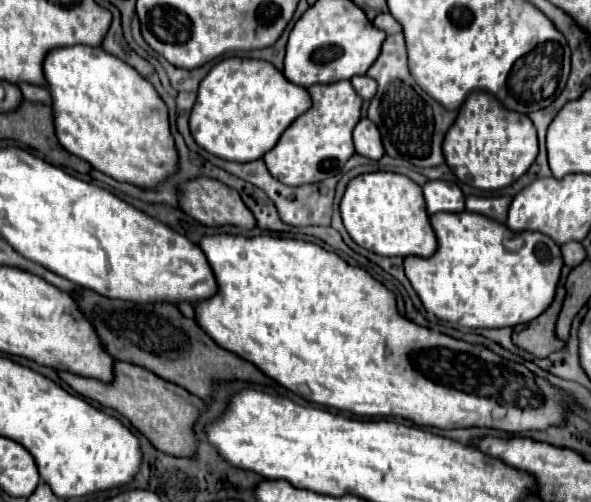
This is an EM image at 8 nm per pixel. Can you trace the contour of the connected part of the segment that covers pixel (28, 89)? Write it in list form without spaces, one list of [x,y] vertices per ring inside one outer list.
[[[18,83],[24,99],[34,101],[34,103],[46,103],[50,105],[50,101],[46,101],[46,89],[42,89],[40,85],[32,85],[32,83]]]

